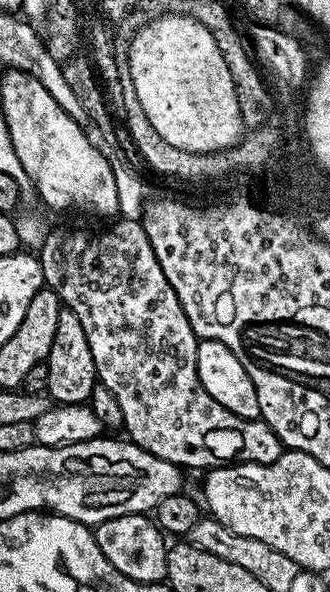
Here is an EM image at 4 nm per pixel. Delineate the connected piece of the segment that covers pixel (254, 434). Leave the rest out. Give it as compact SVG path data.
M118 219L114 223L115 225L111 229L106 229L103 233L98 233L95 237L90 238L86 238L82 233L78 233L74 237L74 233L70 229L54 229L51 233L49 230L42 238L40 260L45 288L51 289L61 299L63 306L70 309L76 315L76 319L80 319L80 327L84 327L84 335L88 335L88 347L92 351L97 384L106 387L116 397L123 415L125 436L144 451L148 451L152 455L156 455L186 471L189 471L189 469L209 471L217 469L220 465L231 463L249 463L252 465L276 463L276 459L280 459L284 452L284 446L281 439L276 435L276 431L272 431L272 427L268 427L266 422L261 419L241 417L232 411L228 411L228 407L220 407L220 403L216 403L216 399L212 399L212 395L208 395L208 391L204 391L204 383L200 383L200 375L196 367L200 339L188 323L188 315L184 315L184 307L180 307L180 299L176 299L176 291L172 291L168 279L164 279L164 271L160 271L160 263L148 243L148 235L142 229L141 220Z

